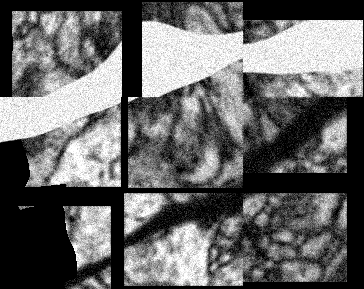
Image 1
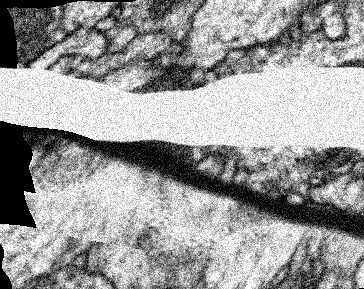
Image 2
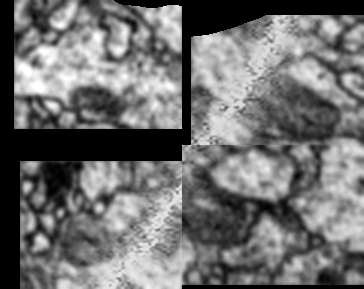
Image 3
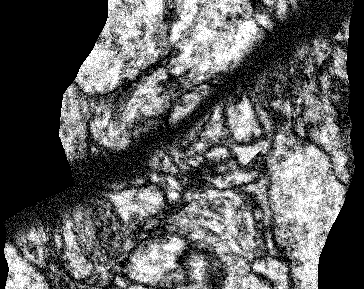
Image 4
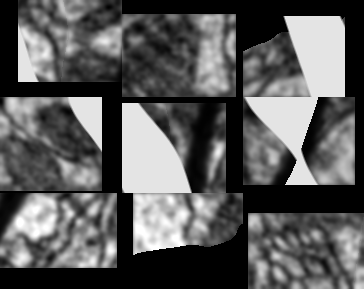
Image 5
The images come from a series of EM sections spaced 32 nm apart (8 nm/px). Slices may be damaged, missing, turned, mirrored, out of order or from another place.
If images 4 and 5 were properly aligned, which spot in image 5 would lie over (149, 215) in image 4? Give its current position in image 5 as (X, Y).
(82, 186)

